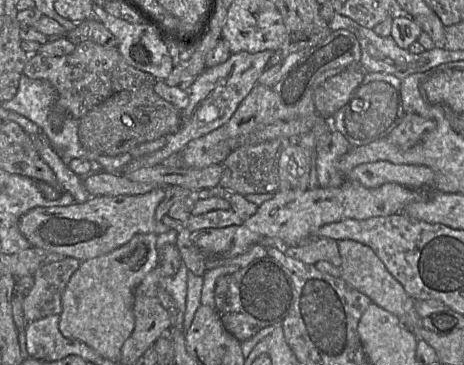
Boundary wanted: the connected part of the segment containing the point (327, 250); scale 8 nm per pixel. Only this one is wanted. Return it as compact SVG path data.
M313 238L301 245L285 247L285 253L303 263L314 265L316 262L325 260L336 267L342 264L338 241L326 238Z

